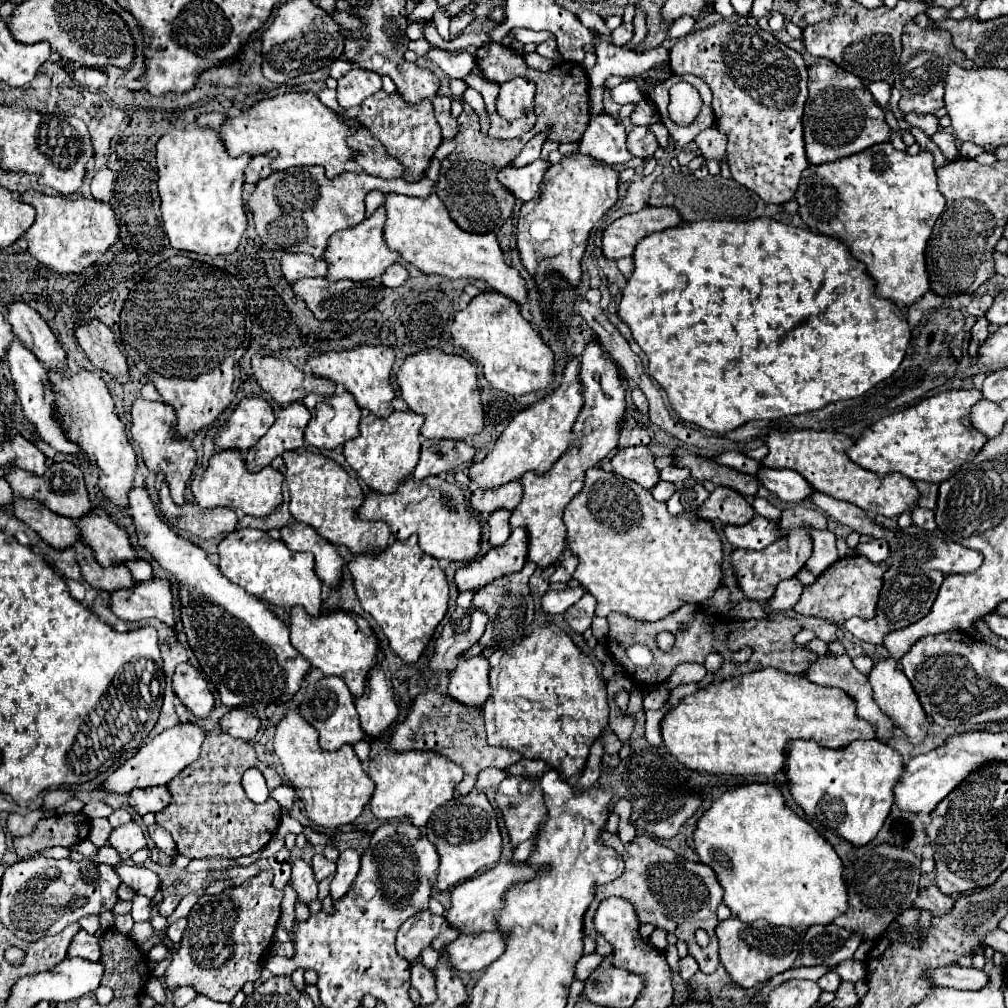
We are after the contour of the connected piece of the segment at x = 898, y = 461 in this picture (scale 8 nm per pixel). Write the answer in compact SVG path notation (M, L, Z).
M976 389L942 391L864 429L846 455L860 467L878 475L898 471L912 481L920 479L928 483L942 483L952 477L956 467L962 467L972 457L976 457L976 453L988 441L968 421L970 407L980 399L982 393Z

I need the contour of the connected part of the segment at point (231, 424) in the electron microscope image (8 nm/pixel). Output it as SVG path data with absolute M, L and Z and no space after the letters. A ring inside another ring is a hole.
M250 395L244 397L232 411L230 419L222 427L218 427L214 441L218 449L246 451L270 429L272 423L274 423L272 403L262 397Z

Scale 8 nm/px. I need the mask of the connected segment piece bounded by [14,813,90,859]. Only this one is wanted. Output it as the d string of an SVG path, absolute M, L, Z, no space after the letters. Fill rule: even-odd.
M76 813L76 815L52 815L48 819L40 819L34 833L28 837L16 837L14 849L20 859L26 859L28 853L36 853L46 847L62 845L70 847L70 843L78 843L90 831L90 821Z

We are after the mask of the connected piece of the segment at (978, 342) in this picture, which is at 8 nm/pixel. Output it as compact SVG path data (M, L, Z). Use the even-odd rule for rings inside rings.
M982 317L982 319L978 319L976 321L976 325L972 327L972 339L970 339L970 347L968 347L968 355L972 357L972 359L976 359L978 357L978 351L980 351L980 347L982 347L982 343L988 339L988 321L986 321L986 317Z

